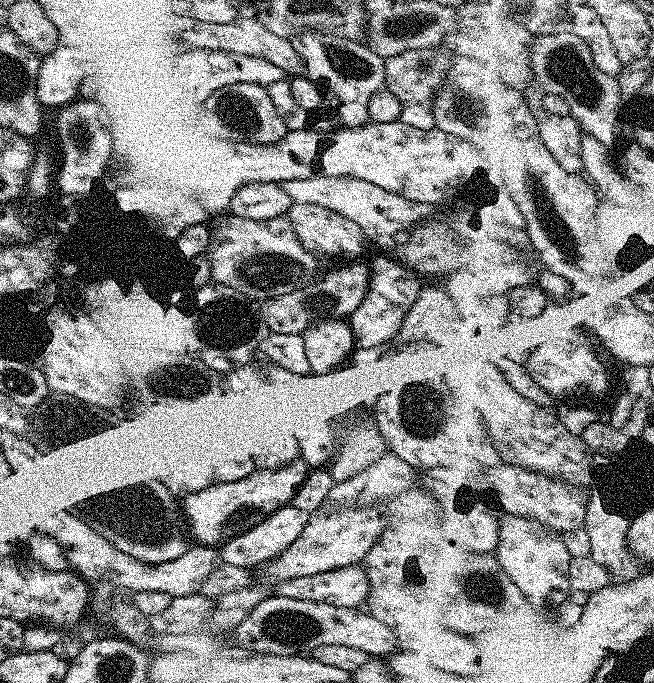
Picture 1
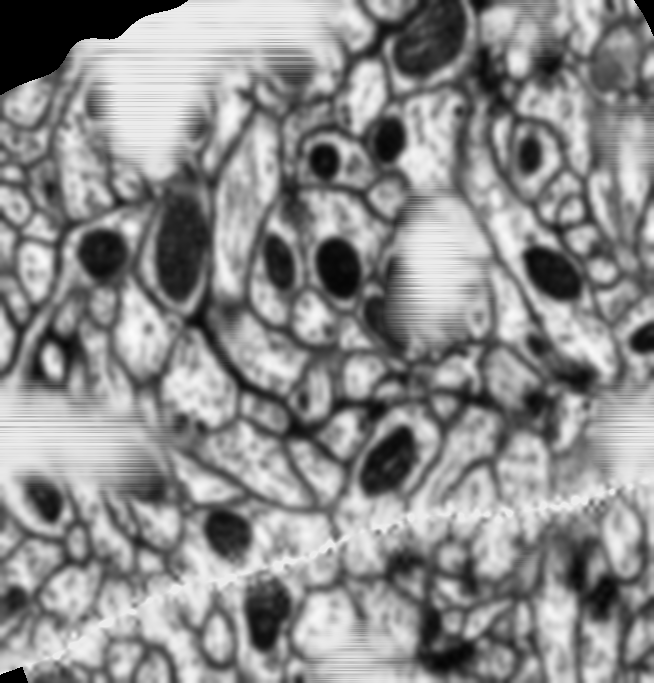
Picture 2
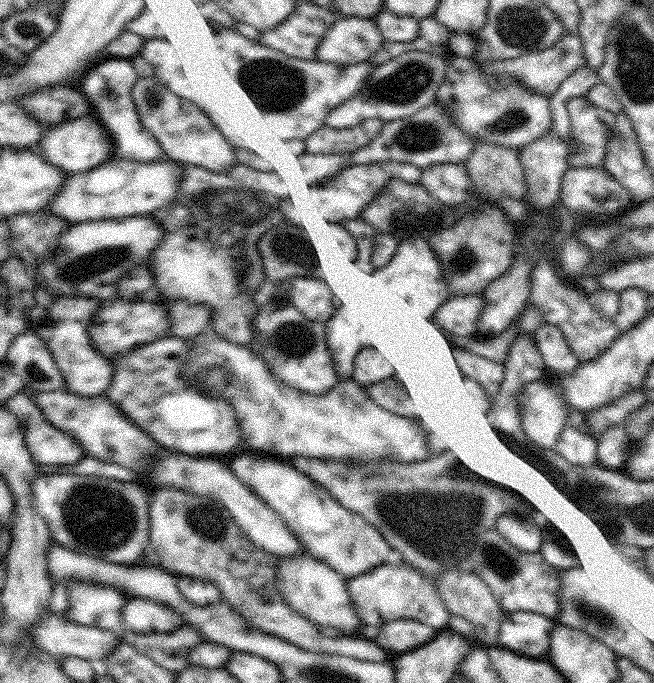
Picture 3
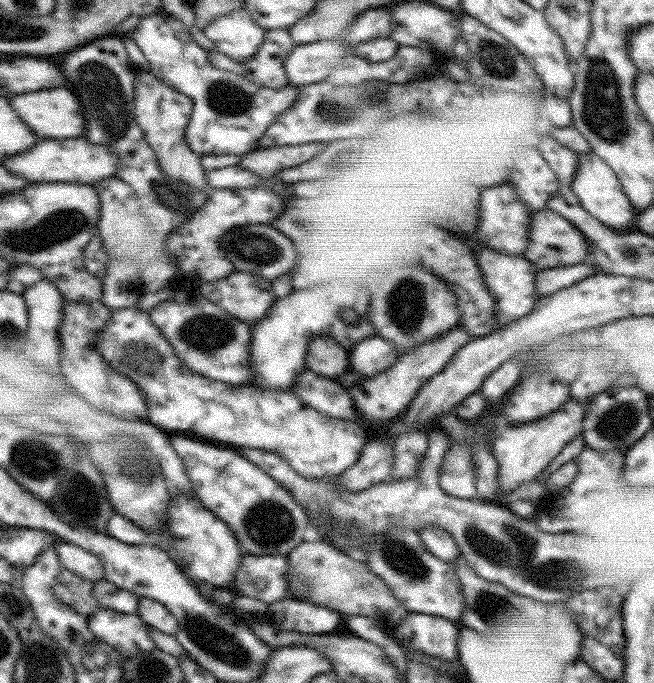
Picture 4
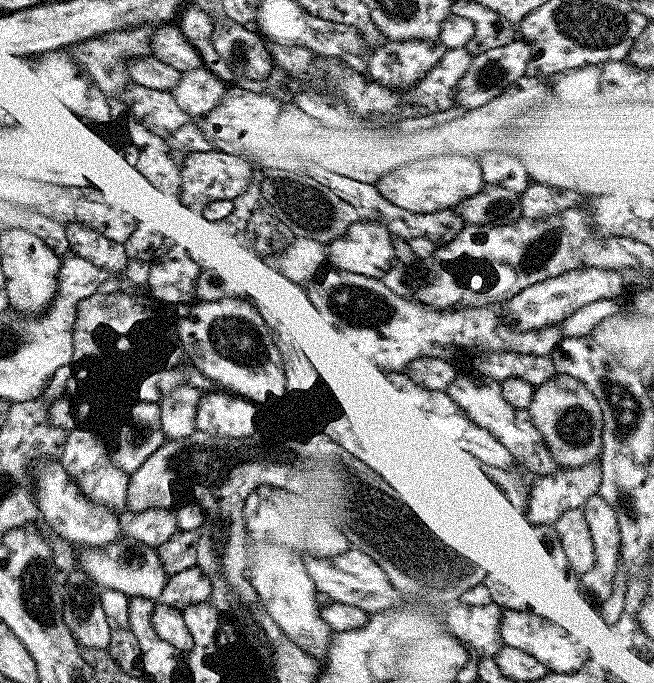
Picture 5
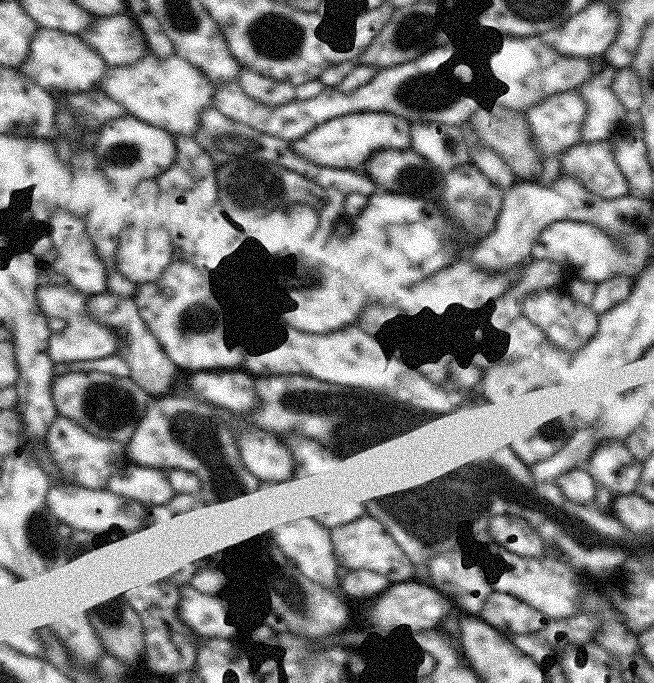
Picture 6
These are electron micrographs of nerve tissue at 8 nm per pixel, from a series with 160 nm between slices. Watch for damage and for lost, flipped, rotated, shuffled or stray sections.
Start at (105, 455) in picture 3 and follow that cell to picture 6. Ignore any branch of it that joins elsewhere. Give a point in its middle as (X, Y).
(150, 367)

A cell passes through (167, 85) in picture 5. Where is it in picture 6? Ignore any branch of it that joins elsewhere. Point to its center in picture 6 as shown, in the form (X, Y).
(54, 12)

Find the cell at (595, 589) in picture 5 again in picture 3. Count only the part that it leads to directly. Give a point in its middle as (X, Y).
(576, 447)

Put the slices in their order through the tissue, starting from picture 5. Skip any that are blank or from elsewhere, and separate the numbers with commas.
5, 6, 3, 4, 2, 1

